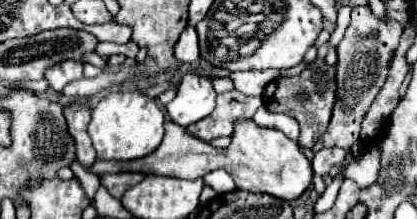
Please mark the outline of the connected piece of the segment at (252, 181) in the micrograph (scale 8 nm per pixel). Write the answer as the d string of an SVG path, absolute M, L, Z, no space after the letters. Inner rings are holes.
M236 120L232 142L228 148L216 148L190 135L186 128L166 122L166 134L162 144L142 160L130 162L116 162L116 160L96 160L92 166L92 174L100 176L104 172L142 172L142 174L160 174L160 176L174 176L174 178L200 178L212 170L224 168L236 182L238 190L246 192L260 192L278 196L280 200L296 200L312 182L312 166L308 158L302 154L298 142L286 138L282 132L274 128L262 128L254 124L254 120Z

